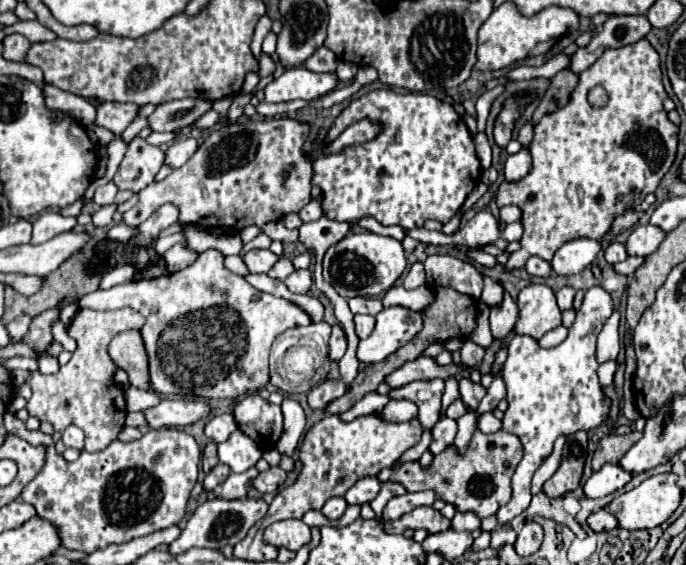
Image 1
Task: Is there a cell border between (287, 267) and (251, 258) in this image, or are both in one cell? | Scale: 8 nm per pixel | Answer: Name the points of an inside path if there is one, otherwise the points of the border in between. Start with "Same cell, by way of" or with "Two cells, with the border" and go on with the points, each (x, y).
Two cells, with the border (268, 274), (268, 271), (278, 262), (279, 257)

